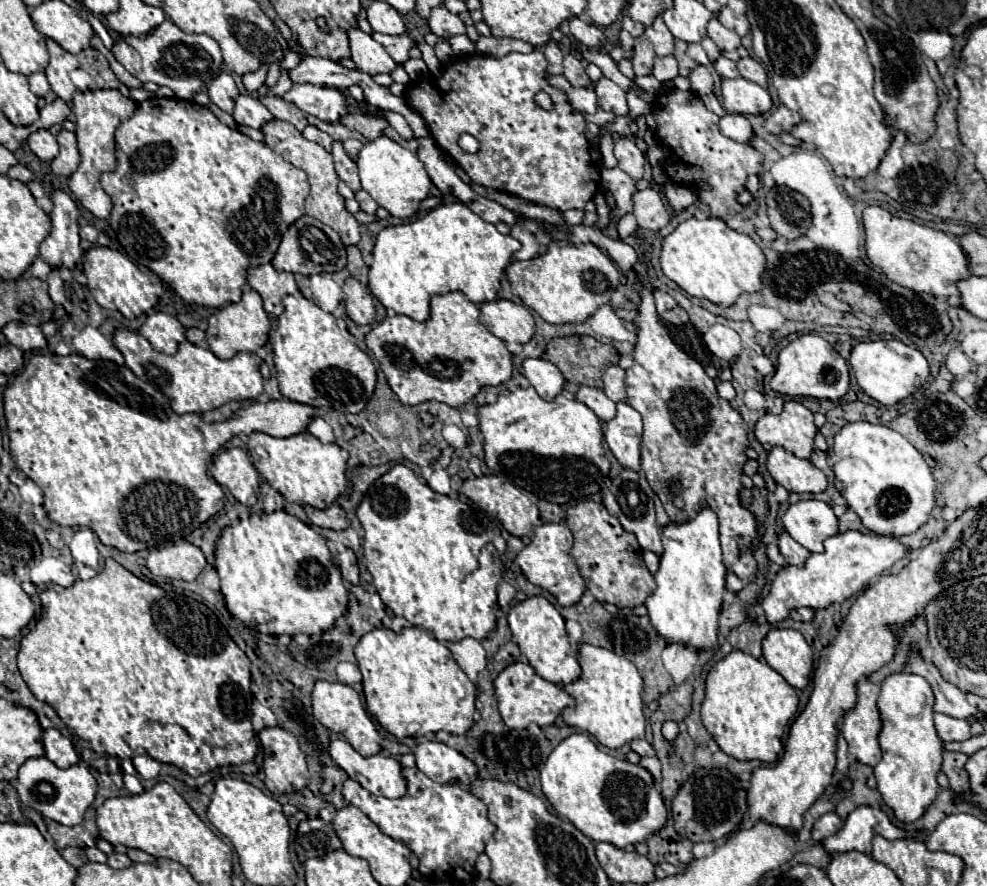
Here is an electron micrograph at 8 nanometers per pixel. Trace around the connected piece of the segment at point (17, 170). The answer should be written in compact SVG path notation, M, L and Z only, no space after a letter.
M14 165L14 167L10 167L10 171L8 171L6 175L12 177L12 179L18 179L18 181L22 181L22 183L28 183L28 181L34 179L34 173L28 171L24 165Z

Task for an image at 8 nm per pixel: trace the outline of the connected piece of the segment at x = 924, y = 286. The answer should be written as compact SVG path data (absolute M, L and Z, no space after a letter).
M870 205L862 211L862 223L866 233L866 255L872 265L882 269L888 279L918 293L942 297L960 295L956 281L970 277L970 269L968 259L954 235L936 231L928 225L920 225L910 219L894 217L886 209L876 205Z

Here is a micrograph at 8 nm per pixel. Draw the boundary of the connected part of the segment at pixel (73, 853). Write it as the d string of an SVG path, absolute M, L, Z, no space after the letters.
M66 847L64 851L62 851L62 857L72 865L72 867L82 867L88 859L86 859L86 855L82 853L82 849L78 849L78 847Z

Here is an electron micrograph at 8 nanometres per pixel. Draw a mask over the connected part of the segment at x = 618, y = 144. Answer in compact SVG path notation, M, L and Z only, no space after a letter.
M620 137L614 141L614 157L618 159L618 167L626 171L632 179L642 179L644 177L644 155L642 151L634 145L634 141Z

